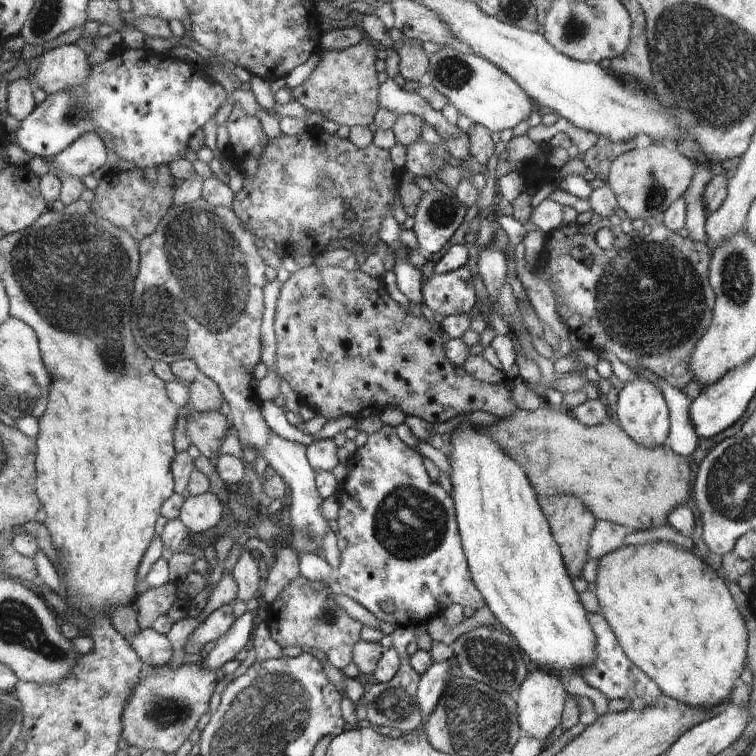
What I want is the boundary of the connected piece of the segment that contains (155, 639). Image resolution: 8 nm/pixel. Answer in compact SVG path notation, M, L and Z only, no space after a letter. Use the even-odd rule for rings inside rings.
M152 628L135 633L132 645L148 668L162 667L174 655L172 644L167 636L158 634Z

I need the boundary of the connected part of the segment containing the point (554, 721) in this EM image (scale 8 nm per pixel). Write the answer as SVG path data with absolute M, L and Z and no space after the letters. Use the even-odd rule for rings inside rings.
M536 668L534 673L524 680L518 688L518 700L515 704L518 725L528 739L544 742L548 740L553 730L561 724L567 694L560 677L548 671Z

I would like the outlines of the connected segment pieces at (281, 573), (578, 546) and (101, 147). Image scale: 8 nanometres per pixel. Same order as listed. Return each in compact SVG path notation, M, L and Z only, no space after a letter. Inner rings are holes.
M283 544L275 556L276 563L267 574L264 592L260 598L266 604L272 604L280 592L299 576L299 555L293 547Z
M553 495L542 496L542 512L546 512L549 528L552 530L553 540L557 542L564 558L565 568L570 577L576 579L582 576L582 566L588 556L588 542L592 539L592 528L597 525L597 518L590 514L590 510L574 496Z
M98 134L83 137L62 152L53 163L62 175L82 180L96 174L96 170L105 164L108 164L108 146Z

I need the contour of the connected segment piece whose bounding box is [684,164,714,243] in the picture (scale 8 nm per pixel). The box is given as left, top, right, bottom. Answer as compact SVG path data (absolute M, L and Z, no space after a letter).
M699 164L697 176L690 186L689 192L684 195L687 203L687 218L684 227L688 230L688 237L694 243L709 243L705 232L708 213L706 212L703 193L712 176L714 174L706 167L706 164Z

